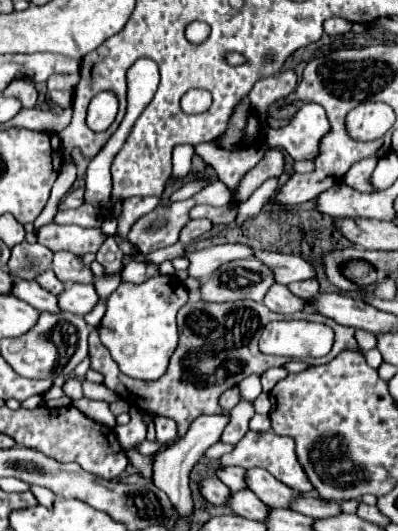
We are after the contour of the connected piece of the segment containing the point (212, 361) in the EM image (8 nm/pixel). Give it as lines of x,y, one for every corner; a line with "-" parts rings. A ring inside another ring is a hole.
187,301
177,313
177,329
179,329
179,345
169,359
167,373
157,381
139,381
123,375
117,363
111,359
105,345
99,341
97,329
89,333
89,359
91,369
99,371
105,379
103,385
117,393
119,399
129,405
153,413
169,417
177,423
177,435
183,437
199,415
221,413
217,399
219,395
237,385
241,379
253,373
265,373
269,367
283,367
289,359
263,355
257,349
257,341
261,337
263,327
269,321
287,319
269,311
263,303
255,301
233,301
233,303
209,303
209,301
-
229,311
231,311
231,333
229,333

